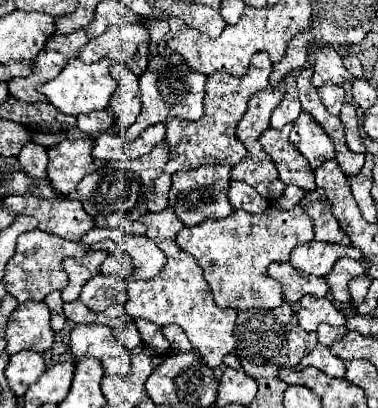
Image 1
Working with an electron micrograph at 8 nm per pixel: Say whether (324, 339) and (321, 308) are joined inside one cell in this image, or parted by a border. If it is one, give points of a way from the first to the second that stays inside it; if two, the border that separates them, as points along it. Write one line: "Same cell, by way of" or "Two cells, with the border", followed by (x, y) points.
Two cells, with the border (316, 331), (317, 327), (321, 323), (328, 323), (333, 327), (345, 326)

